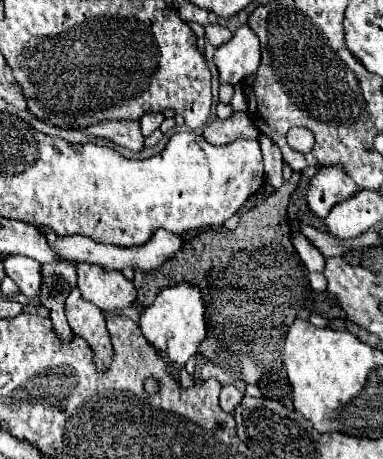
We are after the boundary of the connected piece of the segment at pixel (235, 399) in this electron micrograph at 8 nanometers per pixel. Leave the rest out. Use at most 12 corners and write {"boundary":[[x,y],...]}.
{"boundary":[[231,384],[221,388],[221,408],[233,412],[243,392]]}

